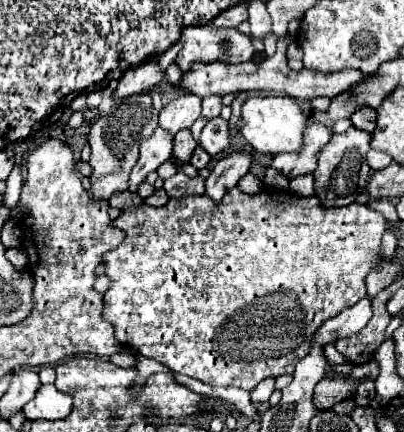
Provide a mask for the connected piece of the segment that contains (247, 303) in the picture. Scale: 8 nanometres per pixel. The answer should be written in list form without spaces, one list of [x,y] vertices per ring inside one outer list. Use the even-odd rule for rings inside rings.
[[[237,186],[231,188],[221,204],[213,204],[209,196],[183,196],[183,198],[169,198],[169,202],[161,208],[155,206],[131,206],[121,212],[117,220],[117,228],[125,232],[125,240],[119,248],[105,254],[105,274],[109,276],[111,284],[105,292],[105,308],[103,316],[107,322],[115,326],[115,338],[135,350],[137,354],[143,354],[147,358],[153,358],[167,366],[169,370],[177,374],[185,374],[189,378],[201,380],[211,386],[237,386],[243,390],[253,390],[261,380],[265,378],[277,378],[283,374],[291,374],[297,360],[313,348],[311,338],[321,324],[337,314],[341,314],[345,308],[353,306],[357,300],[361,300],[365,292],[365,276],[381,262],[379,248],[381,248],[381,236],[385,232],[385,218],[381,212],[371,210],[365,204],[353,202],[343,208],[325,208],[317,196],[291,196],[293,192],[285,190],[261,190],[257,194],[245,194]]]

